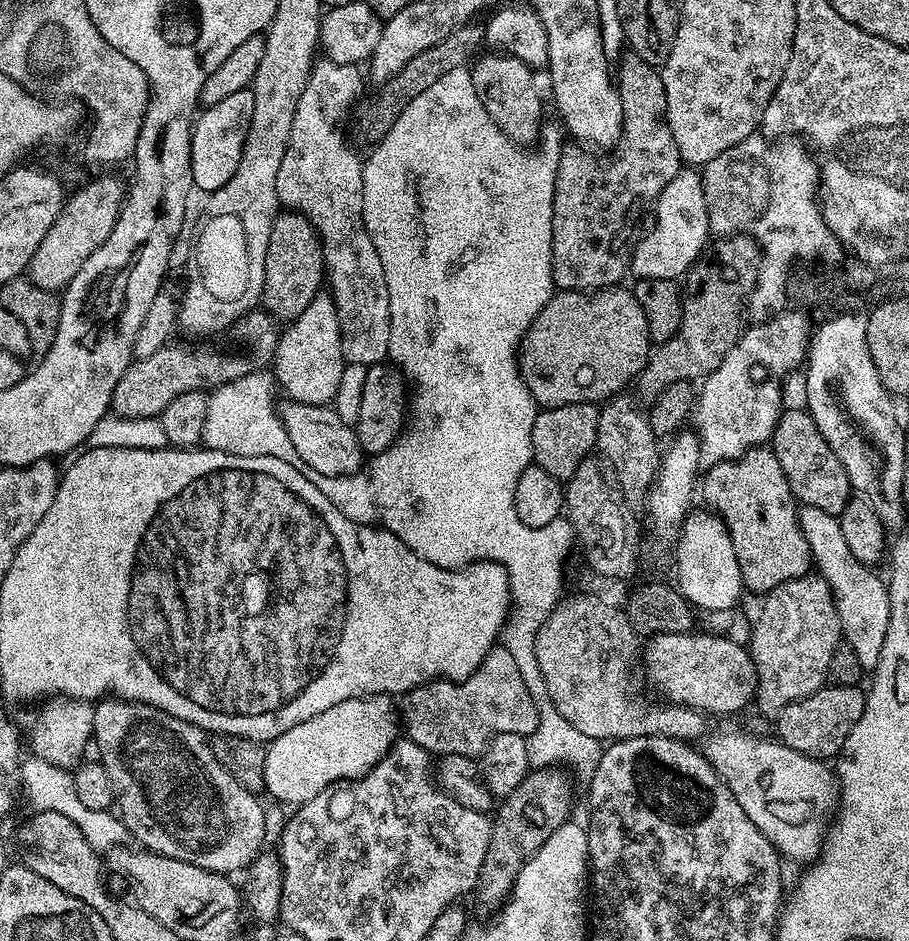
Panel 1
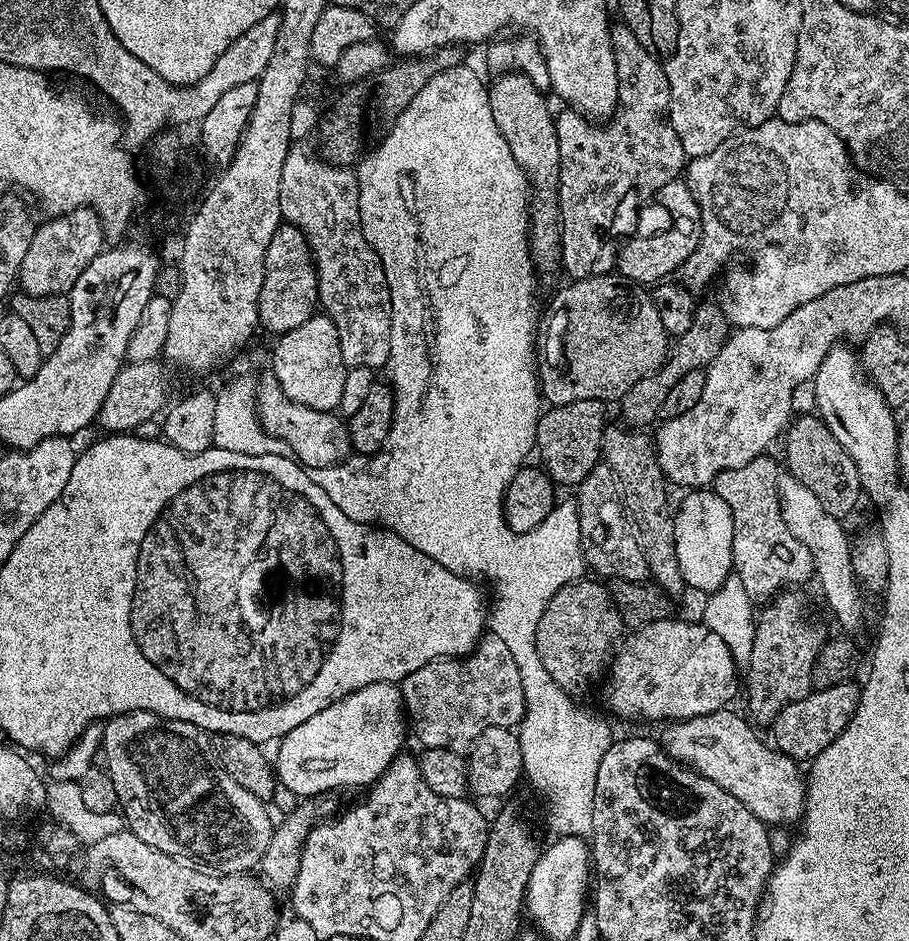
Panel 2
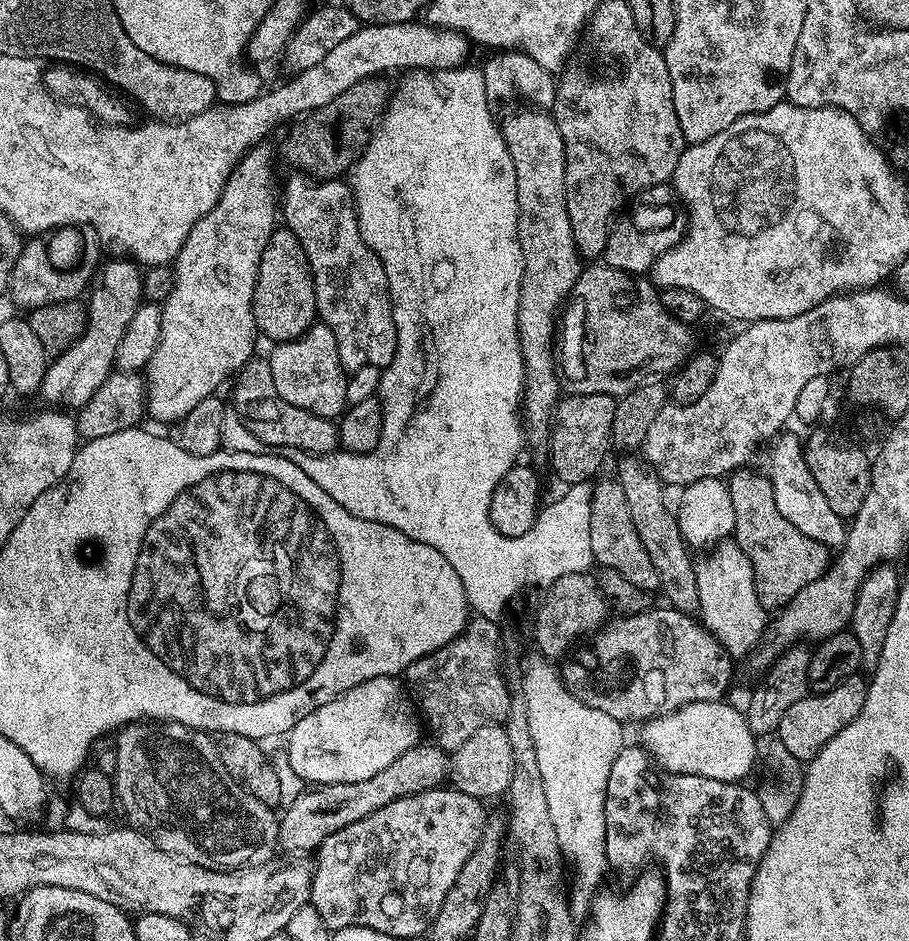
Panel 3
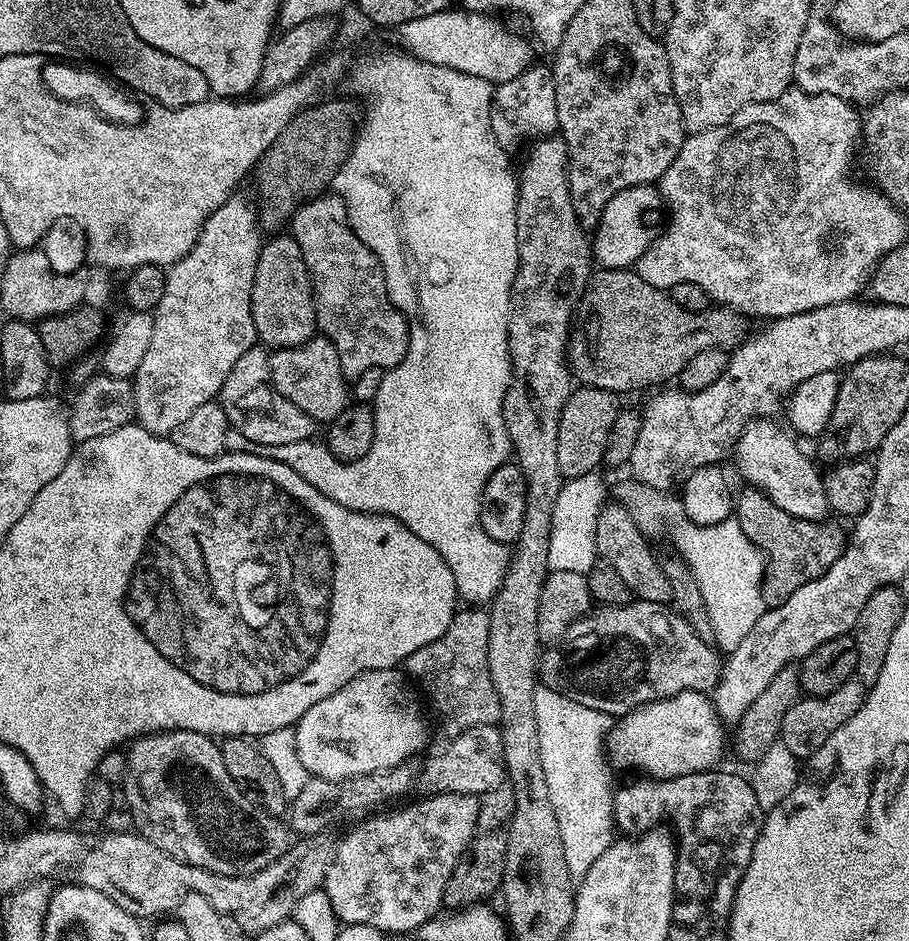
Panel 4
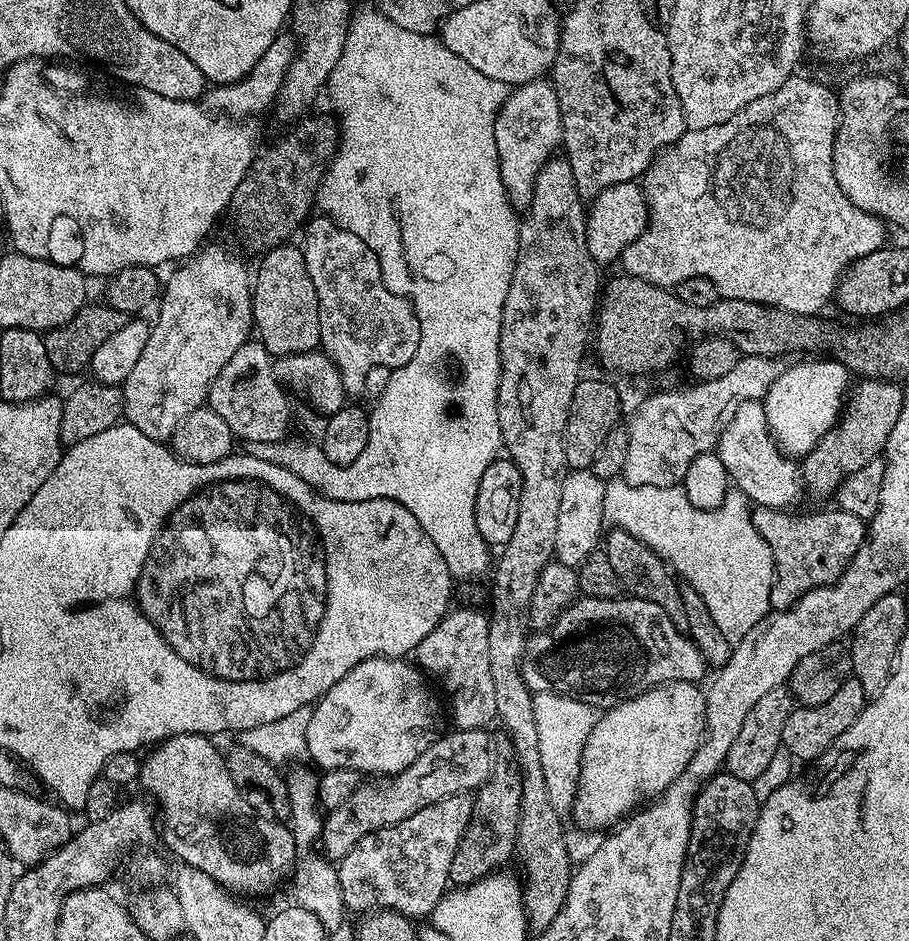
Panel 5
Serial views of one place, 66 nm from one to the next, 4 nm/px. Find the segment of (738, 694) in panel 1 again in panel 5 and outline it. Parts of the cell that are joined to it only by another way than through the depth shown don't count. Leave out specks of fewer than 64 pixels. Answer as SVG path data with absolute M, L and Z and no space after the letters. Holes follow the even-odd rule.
M624 594L619 598L594 598L593 596L581 595L573 600L555 620L551 621L550 628L552 628L552 632L544 632L537 640L535 637L529 643L524 663L520 666L522 678L529 690L534 694L537 692L557 692L560 696L569 696L589 706L595 706L597 709L607 710L623 696L637 696L646 690L657 688L659 684L668 684L671 680L703 681L706 665L696 643L692 641L691 636L682 631L681 625L672 623L672 619L669 618L662 606L658 606L649 600L639 600L637 596L631 594Z

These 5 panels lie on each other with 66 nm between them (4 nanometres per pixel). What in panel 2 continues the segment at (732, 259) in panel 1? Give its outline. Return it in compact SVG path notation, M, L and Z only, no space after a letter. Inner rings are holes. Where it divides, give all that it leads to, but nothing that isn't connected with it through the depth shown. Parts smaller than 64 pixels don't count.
M701 303L694 314L694 322L690 322L690 330L686 334L675 337L670 351L664 358L664 365L646 378L634 382L630 390L618 402L620 416L625 425L633 430L647 429L647 424L655 425L660 416L662 402L666 402L666 394L670 394L674 382L682 378L682 374L690 374L690 370L704 370L713 358L722 350L725 340L730 335L730 325L724 316L724 309L719 303Z

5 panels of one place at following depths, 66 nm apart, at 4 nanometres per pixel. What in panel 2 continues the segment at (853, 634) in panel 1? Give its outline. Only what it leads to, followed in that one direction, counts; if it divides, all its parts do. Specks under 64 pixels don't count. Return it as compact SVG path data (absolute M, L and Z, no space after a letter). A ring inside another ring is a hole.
M791 474L780 477L780 513L786 526L790 526L790 534L794 534L794 538L798 538L798 542L802 542L806 550L810 550L814 580L815 583L820 583L829 610L845 628L841 629L852 634L864 620L864 604L860 601L862 588L852 565L850 536L844 533L844 528L840 525L843 523L834 514L826 514L822 502L818 502L818 497L810 491L810 486L806 486L804 481L796 479Z

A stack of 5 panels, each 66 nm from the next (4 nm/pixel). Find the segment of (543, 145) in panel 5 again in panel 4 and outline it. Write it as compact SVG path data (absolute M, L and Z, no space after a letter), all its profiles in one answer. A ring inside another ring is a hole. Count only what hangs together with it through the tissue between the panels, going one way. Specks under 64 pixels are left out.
M533 66L518 74L518 78L510 78L510 82L495 85L490 110L492 133L505 150L518 147L527 136L543 138L557 131L558 102L554 90L555 81L551 67Z

